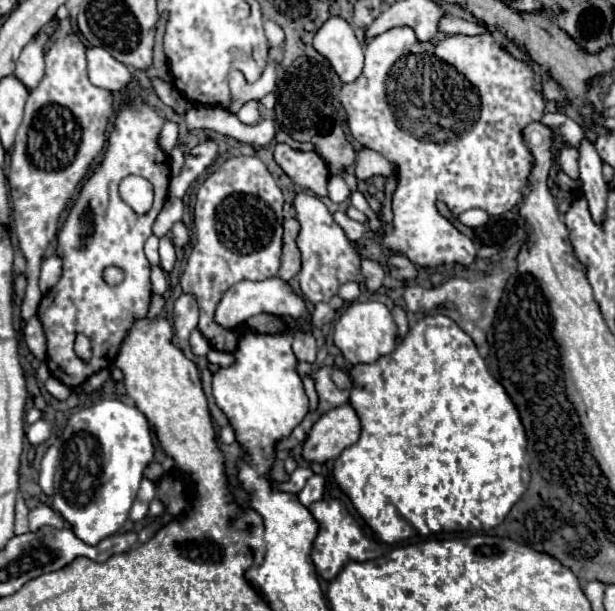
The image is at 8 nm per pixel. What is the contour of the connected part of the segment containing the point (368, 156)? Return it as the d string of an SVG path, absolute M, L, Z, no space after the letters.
M363 148L359 154L357 154L357 166L355 166L355 176L359 182L365 182L369 180L371 176L395 176L395 168L393 164L381 156L379 152L373 152L373 150L367 150Z

